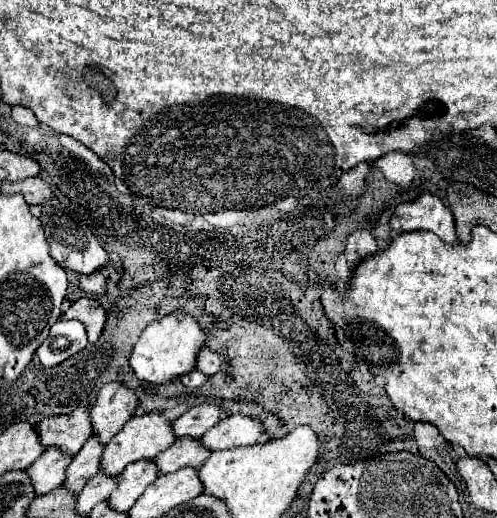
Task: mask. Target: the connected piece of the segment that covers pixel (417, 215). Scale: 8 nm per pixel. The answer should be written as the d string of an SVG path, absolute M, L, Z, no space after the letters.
M424 193L416 201L398 205L390 219L392 233L410 233L410 231L430 231L436 233L446 245L456 243L454 217L444 203L432 195Z

